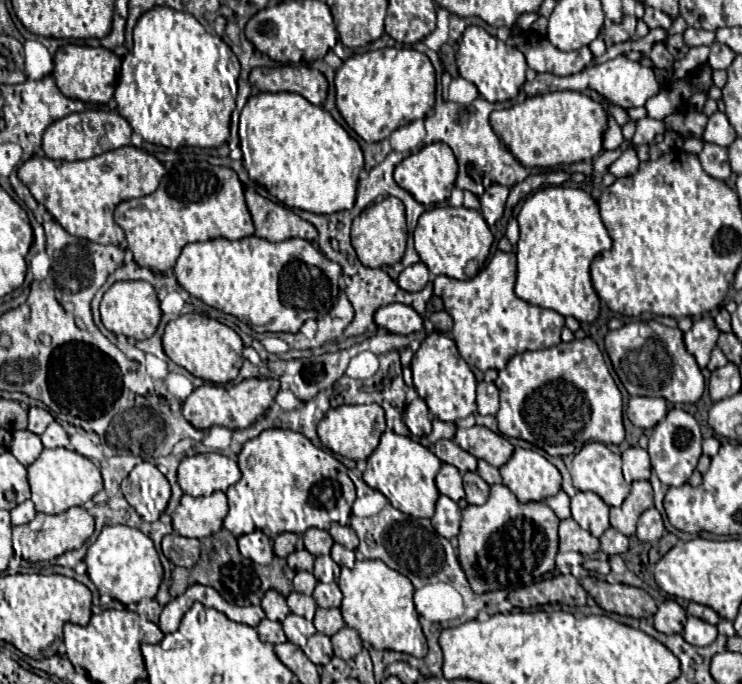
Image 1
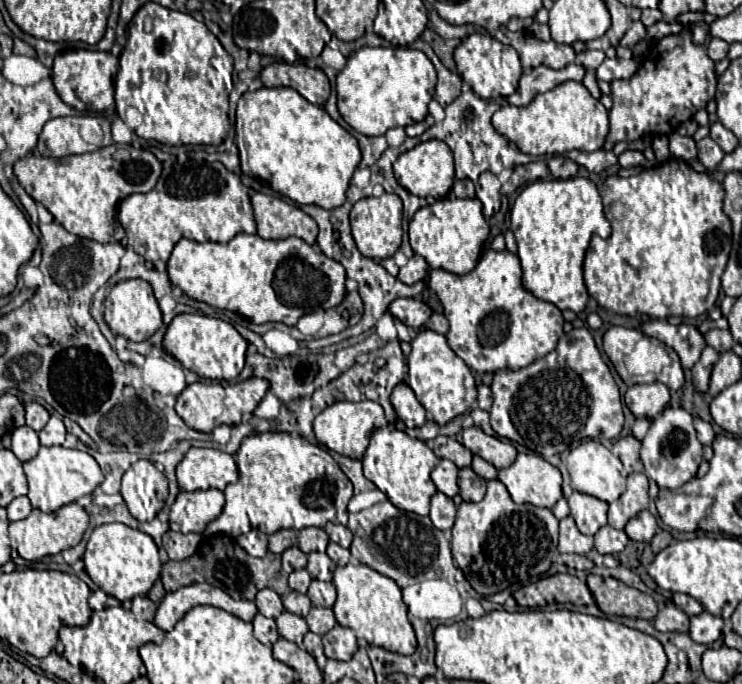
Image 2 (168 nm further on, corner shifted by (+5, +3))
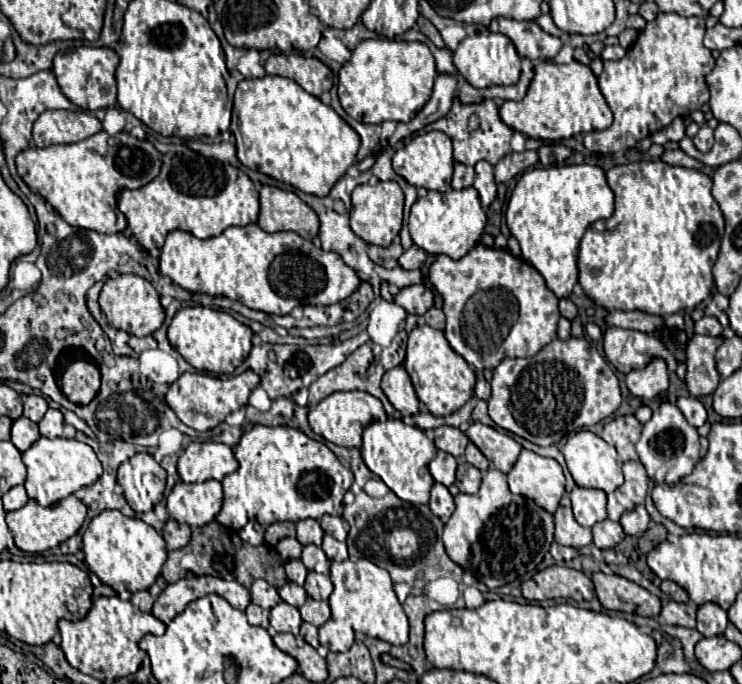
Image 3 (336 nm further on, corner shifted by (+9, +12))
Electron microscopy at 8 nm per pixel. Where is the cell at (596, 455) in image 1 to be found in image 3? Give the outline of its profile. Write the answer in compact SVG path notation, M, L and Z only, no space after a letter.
M589 430L575 432L567 440L567 444L563 446L563 456L565 456L567 468L573 476L573 480L577 482L577 486L599 488L599 490L605 490L609 494L609 492L613 492L615 488L619 488L623 484L623 472L621 472L621 466L617 462L617 450L613 446L609 446L603 438L599 438L597 434L589 432Z

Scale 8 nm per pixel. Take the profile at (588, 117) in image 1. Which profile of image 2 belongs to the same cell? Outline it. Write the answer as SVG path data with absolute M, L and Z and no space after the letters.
M567 81L551 91L539 93L529 105L503 105L493 113L493 127L497 133L517 145L527 155L565 155L573 149L597 151L605 145L609 133L609 113L601 101L593 99L583 83Z

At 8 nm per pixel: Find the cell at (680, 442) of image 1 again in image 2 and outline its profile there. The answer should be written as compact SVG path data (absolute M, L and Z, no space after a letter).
M667 407L659 417L651 421L645 439L641 441L641 461L645 465L645 475L653 479L659 487L677 489L695 477L703 455L701 449L703 447L693 427L693 417L681 407Z

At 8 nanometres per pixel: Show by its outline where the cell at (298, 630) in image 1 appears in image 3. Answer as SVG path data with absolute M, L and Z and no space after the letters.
M279 602L273 610L271 610L271 628L275 632L291 632L297 636L299 634L299 626L301 626L301 614L295 606L289 606L287 602Z

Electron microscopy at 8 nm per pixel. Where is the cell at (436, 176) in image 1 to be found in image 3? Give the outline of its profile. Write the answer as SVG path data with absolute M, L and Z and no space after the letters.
M425 132L417 134L409 144L399 148L393 156L393 170L403 176L409 184L415 188L425 188L425 190L439 190L443 192L451 184L453 176L453 148L451 148L451 138L445 132Z

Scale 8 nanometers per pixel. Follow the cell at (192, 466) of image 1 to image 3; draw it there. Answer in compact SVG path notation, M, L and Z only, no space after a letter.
M191 442L179 456L177 470L183 482L223 480L239 468L233 450L219 442Z

